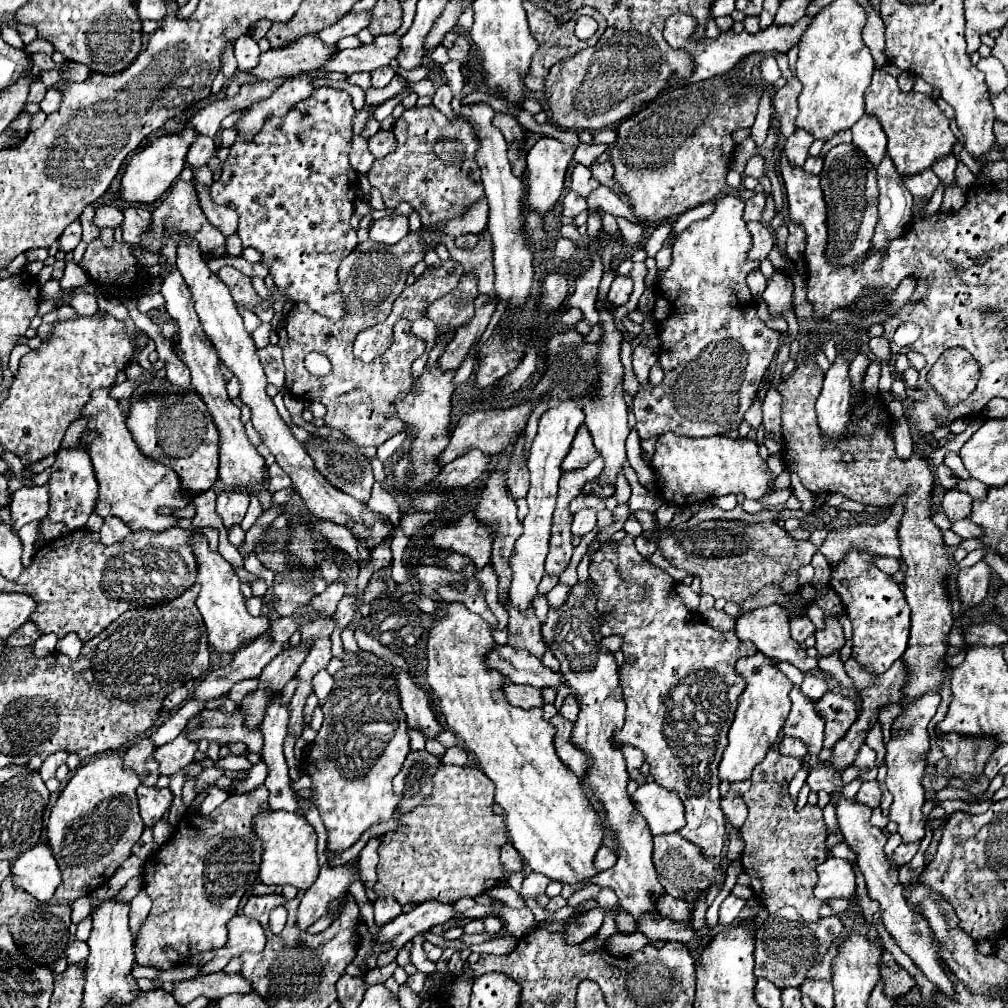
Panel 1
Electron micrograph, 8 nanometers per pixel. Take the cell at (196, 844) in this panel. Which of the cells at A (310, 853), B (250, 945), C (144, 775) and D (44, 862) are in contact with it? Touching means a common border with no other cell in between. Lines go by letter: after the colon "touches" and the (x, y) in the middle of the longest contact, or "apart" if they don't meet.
A: touches (262, 842)
B: touches (227, 934)
C: apart
D: apart

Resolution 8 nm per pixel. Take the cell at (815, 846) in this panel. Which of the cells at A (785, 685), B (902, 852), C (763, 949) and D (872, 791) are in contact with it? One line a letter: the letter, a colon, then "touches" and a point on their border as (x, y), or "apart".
A: touches (762, 760)
B: apart
C: touches (797, 912)
D: apart

